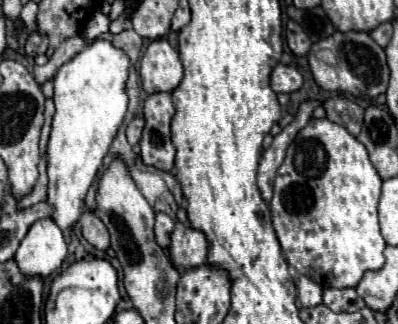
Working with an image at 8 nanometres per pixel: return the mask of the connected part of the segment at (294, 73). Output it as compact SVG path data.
M278 63L270 75L270 87L274 93L292 93L302 87L302 75L292 65Z

